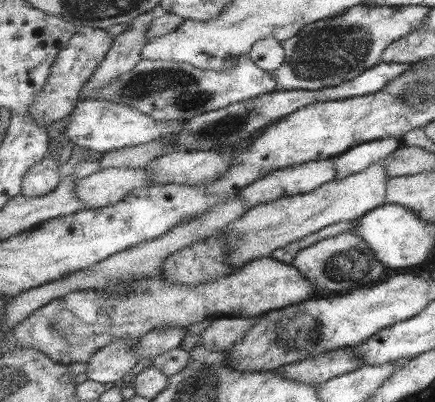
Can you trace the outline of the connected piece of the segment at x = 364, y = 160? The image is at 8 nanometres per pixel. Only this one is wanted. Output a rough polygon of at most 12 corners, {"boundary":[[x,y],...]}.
{"boundary":[[388,137],[337,157],[338,180],[368,170],[402,146]]}

